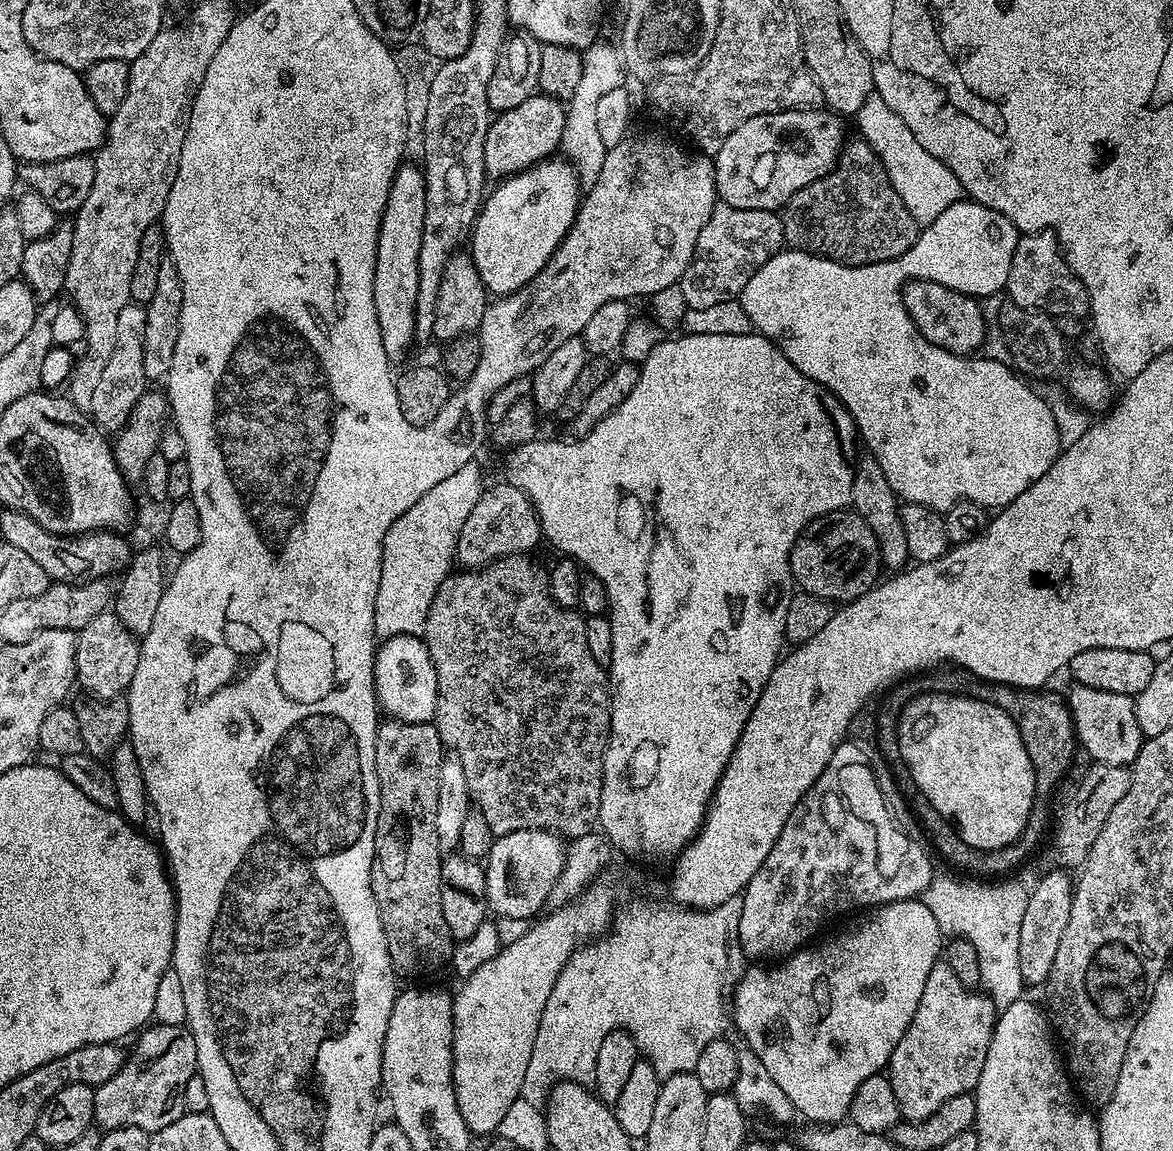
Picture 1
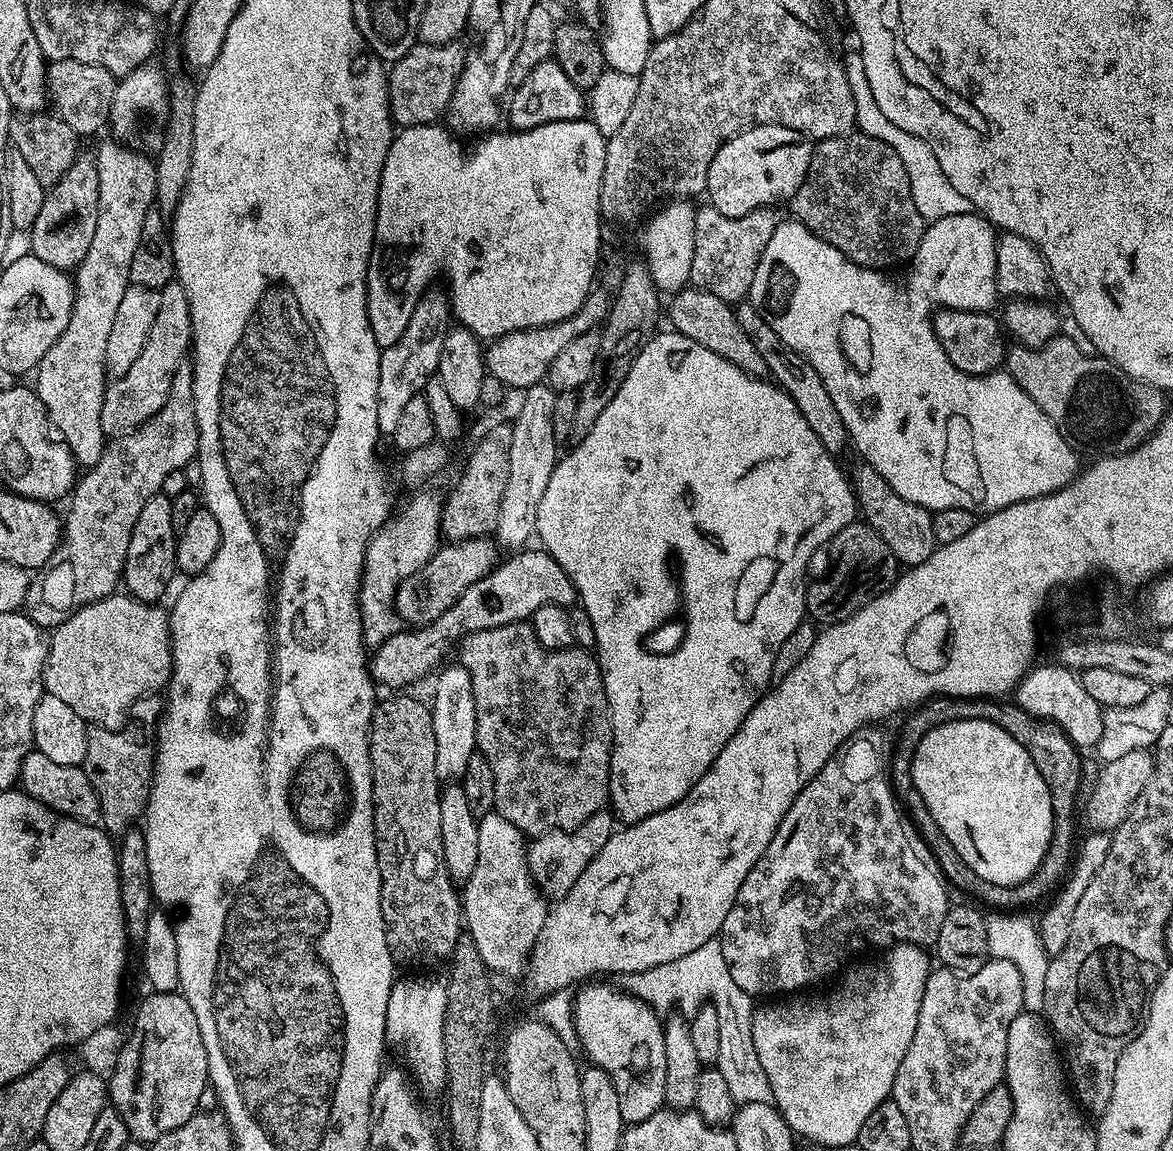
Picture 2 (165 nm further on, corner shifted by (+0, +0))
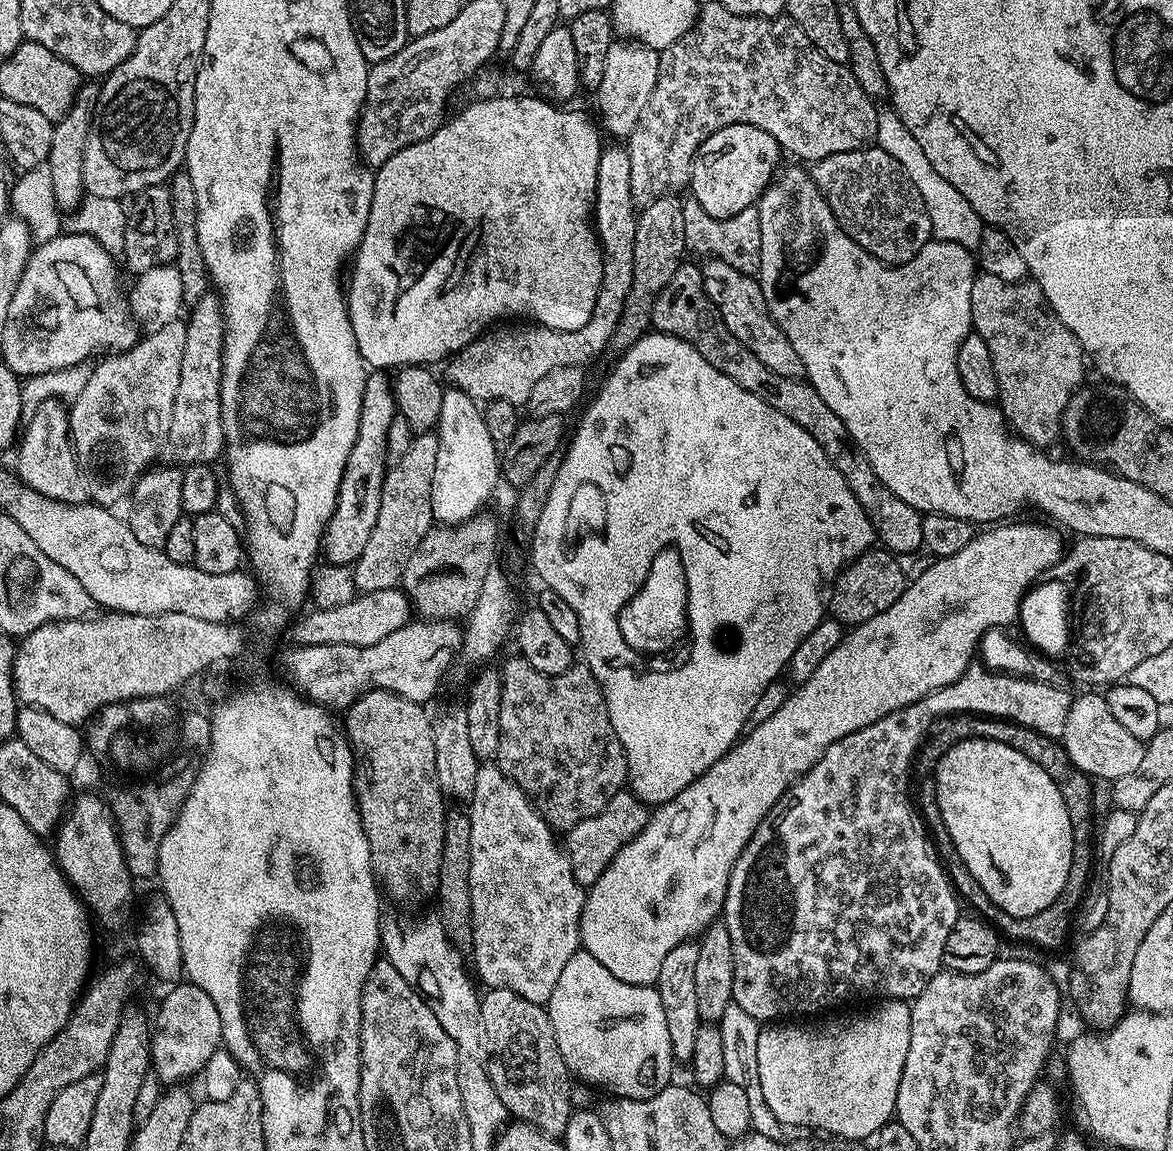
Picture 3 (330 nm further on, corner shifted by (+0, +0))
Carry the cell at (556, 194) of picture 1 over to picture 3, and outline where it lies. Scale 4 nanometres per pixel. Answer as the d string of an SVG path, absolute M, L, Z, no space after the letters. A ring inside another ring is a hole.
M504 95L473 99L473 104L466 105L453 120L451 117L441 124L438 130L434 130L434 134L430 134L430 138L422 138L422 142L414 142L414 146L406 146L406 150L398 150L394 158L387 160L381 168L375 169L370 218L350 264L352 281L349 284L347 281L346 284L348 317L350 326L354 326L354 342L358 342L358 350L369 369L399 370L410 364L436 366L439 360L447 361L453 354L461 352L489 326L509 318L527 318L544 328L563 332L579 330L581 326L586 326L594 310L594 302L598 298L602 282L604 261L600 240L596 237L592 221L596 203L598 158L602 151L601 129L595 123L592 125L582 113L567 112L564 109L567 107L557 106L539 95Z

